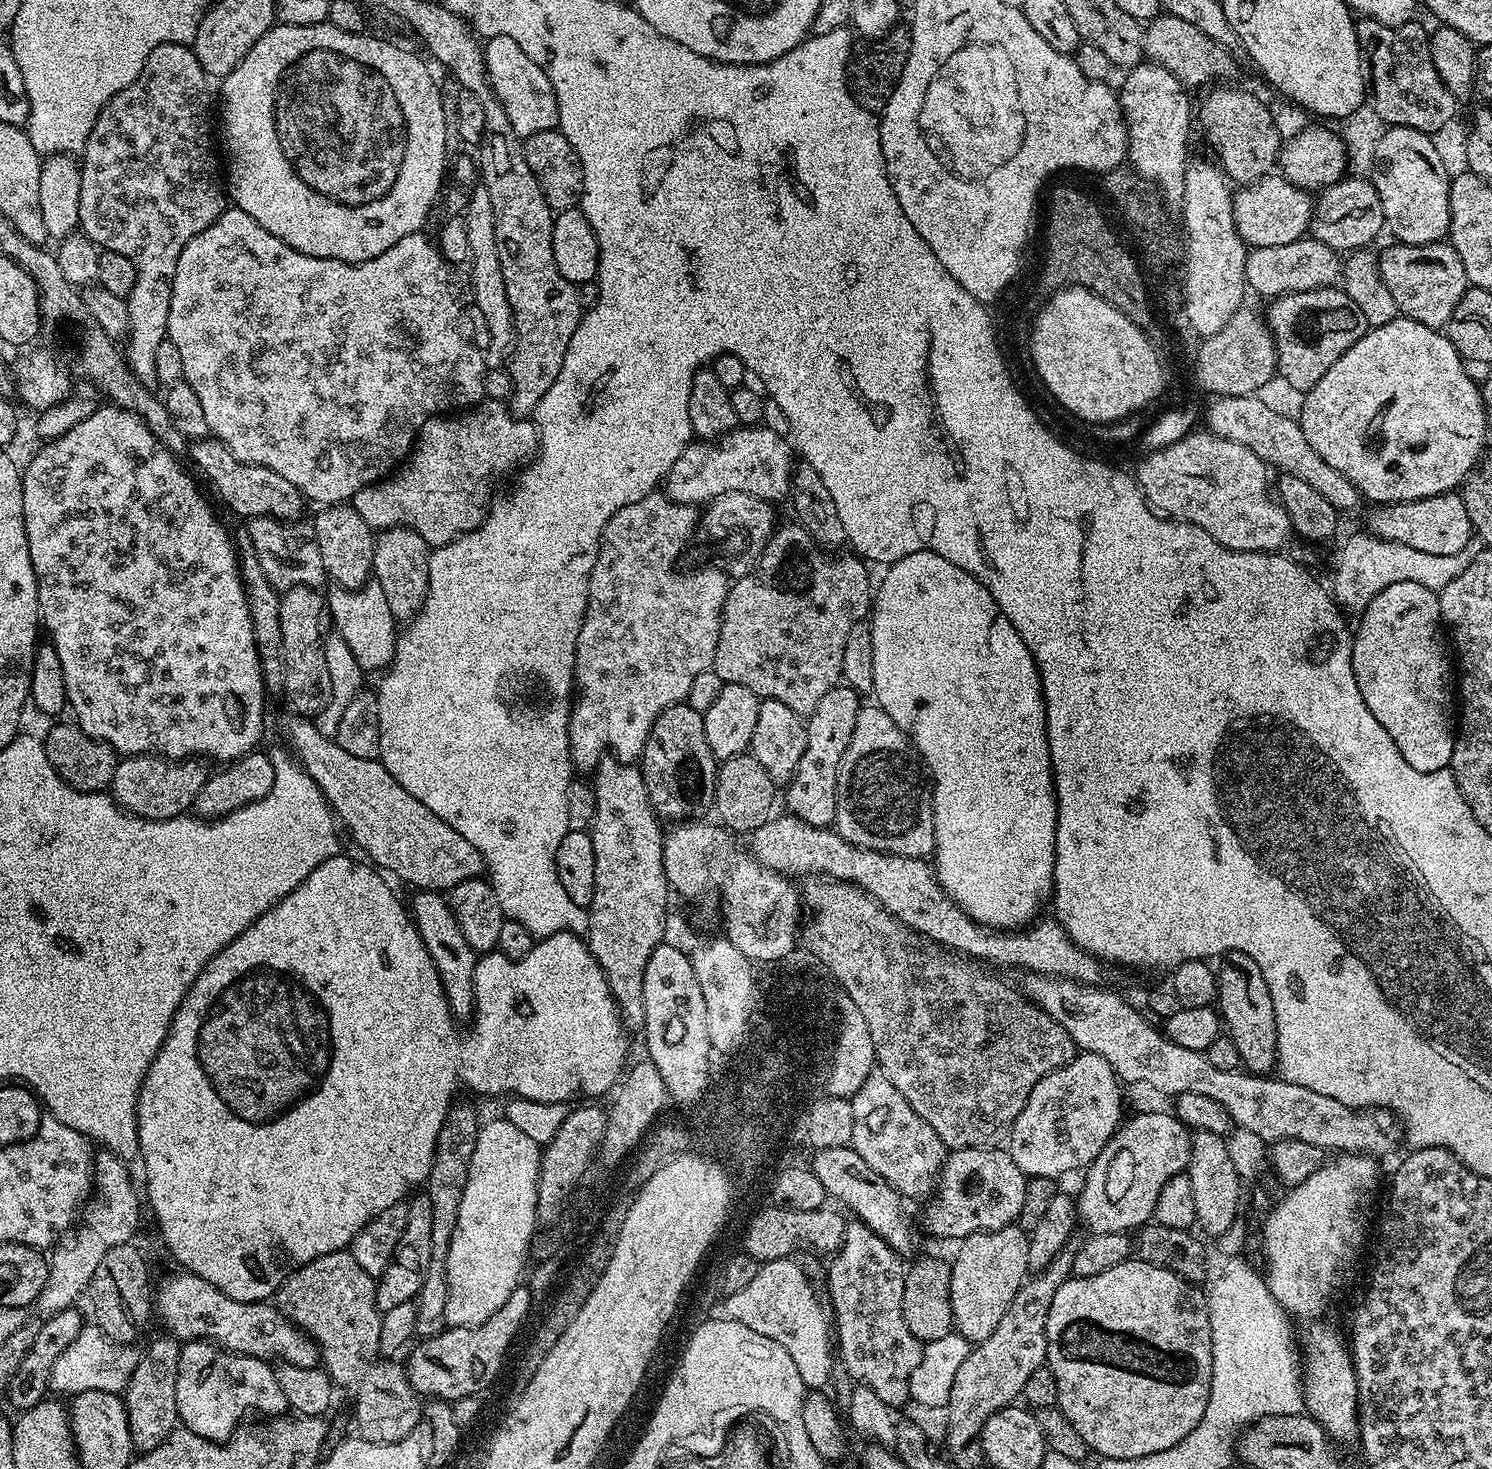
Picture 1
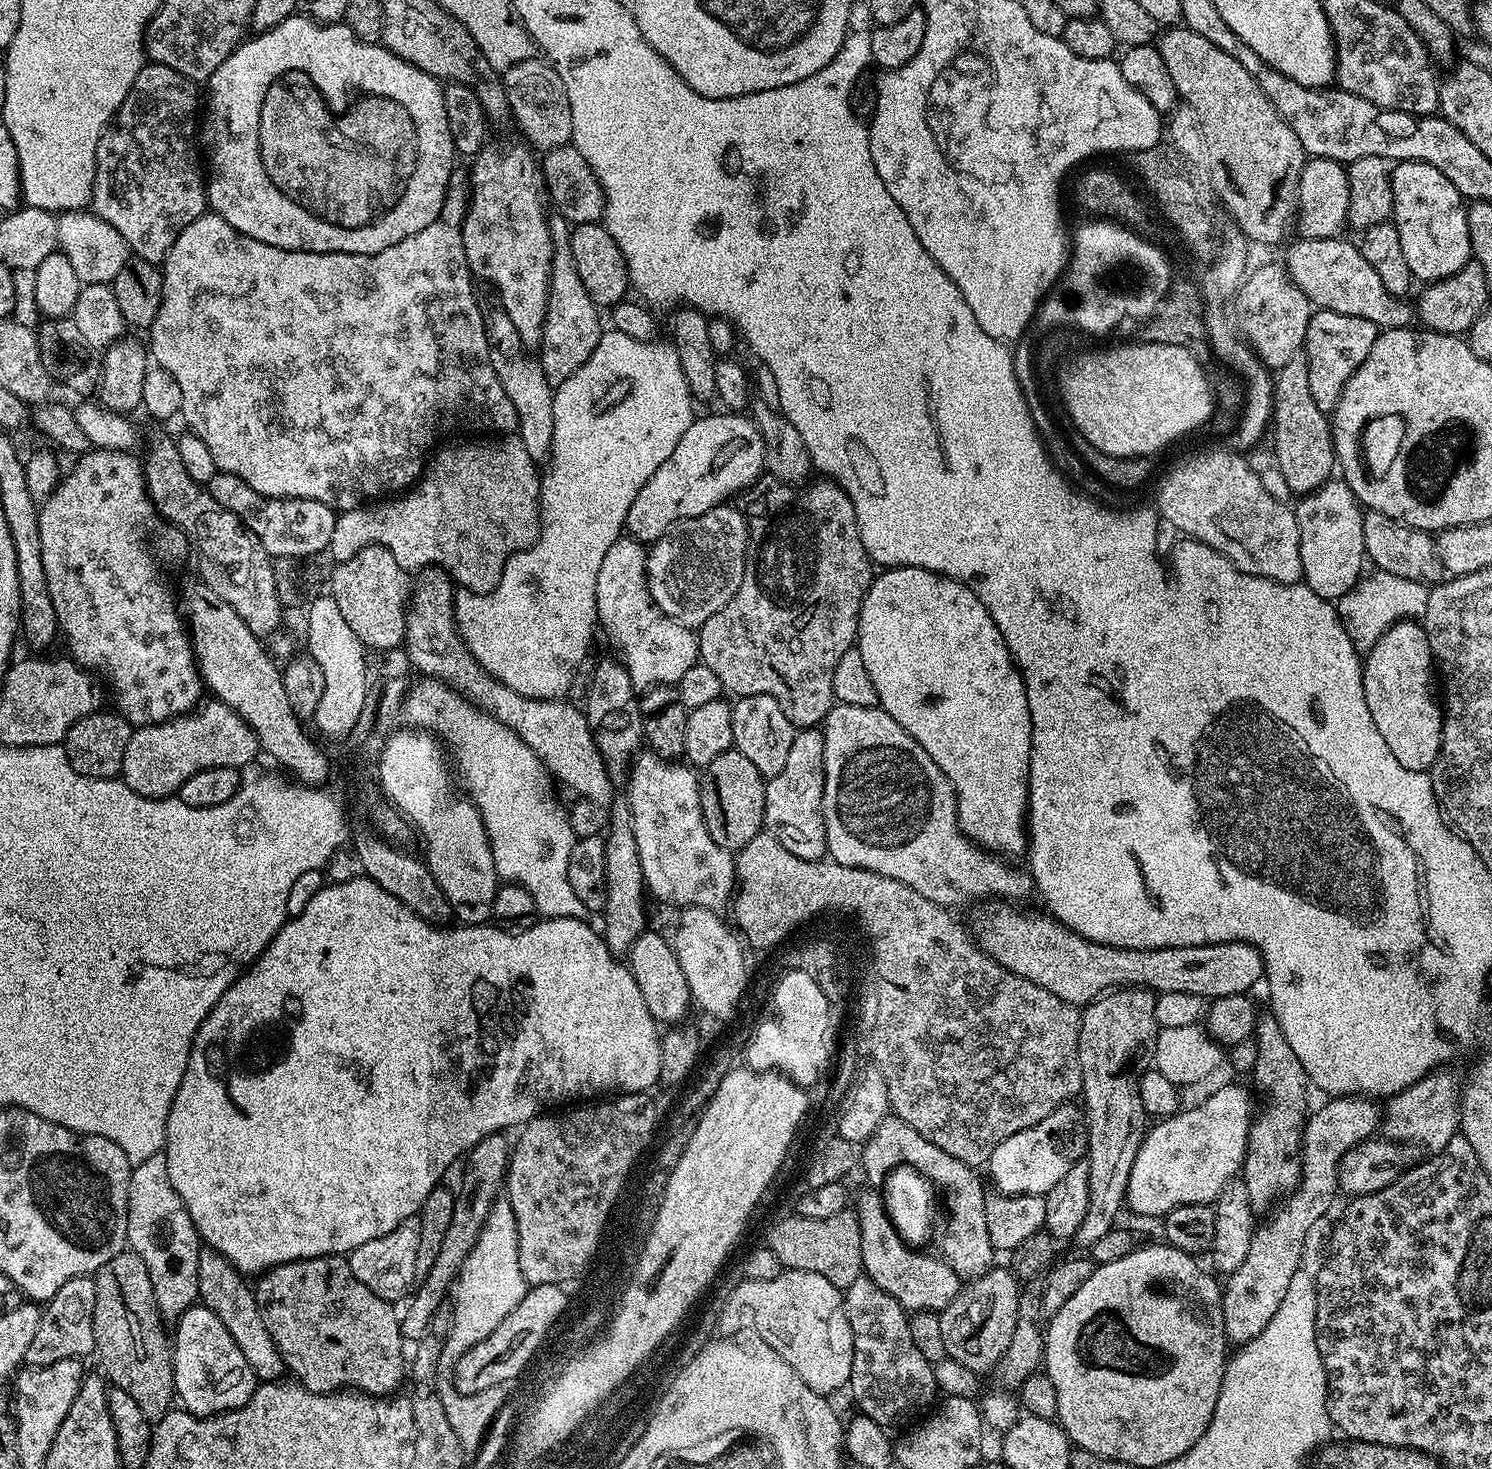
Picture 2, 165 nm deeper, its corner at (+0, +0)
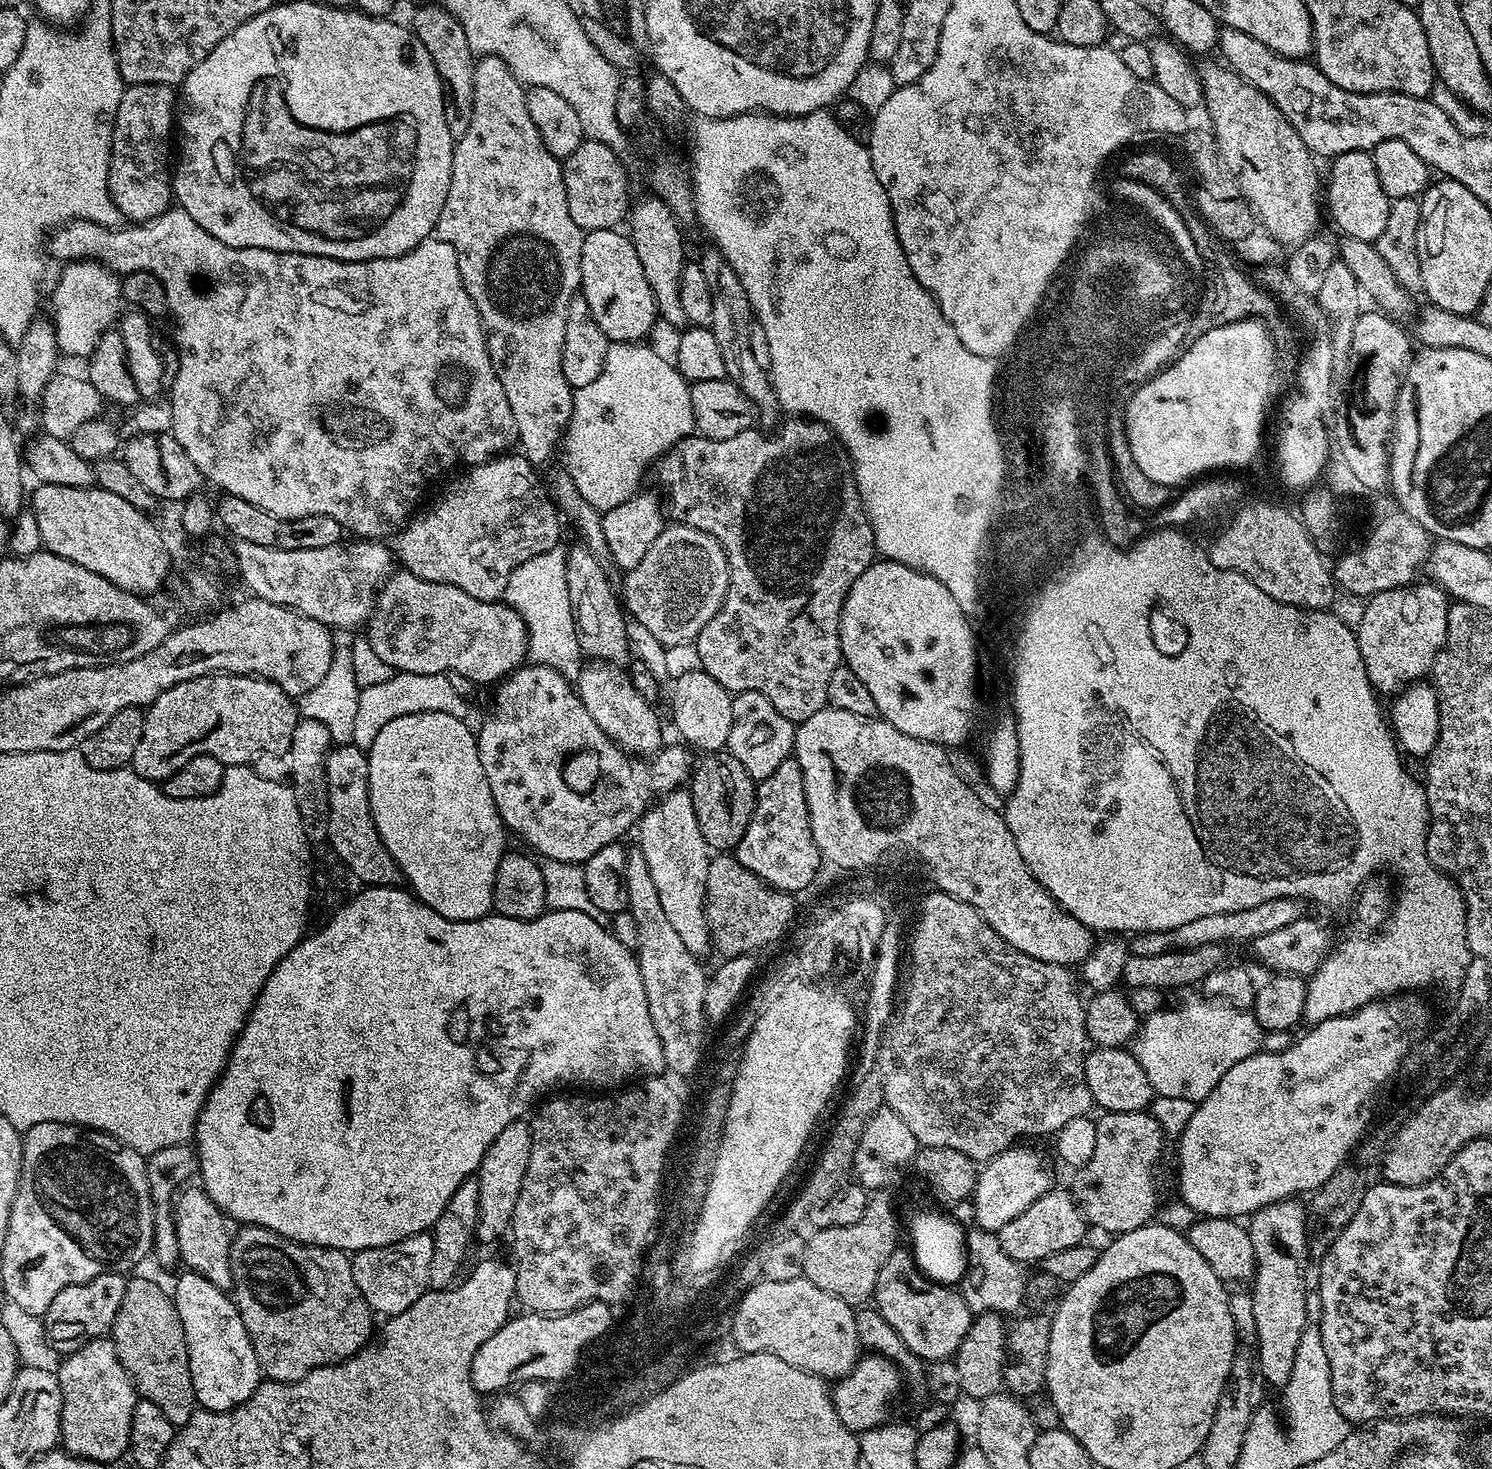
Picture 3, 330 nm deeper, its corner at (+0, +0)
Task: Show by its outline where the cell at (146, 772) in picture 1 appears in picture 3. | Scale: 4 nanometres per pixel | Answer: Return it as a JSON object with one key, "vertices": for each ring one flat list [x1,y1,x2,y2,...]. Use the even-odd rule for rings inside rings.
{"vertices":[[214,672,211,676,203,676,202,678,190,678,190,682,182,682,178,686,174,686,170,690,166,690,166,694,162,694,154,703,147,705,144,713,144,725,142,726,142,739,138,741,138,750,134,750,134,758,130,765,133,772,137,772,142,778,153,782,163,782,167,780,170,774,174,774,178,770,182,770,182,766,186,766,186,762,190,762,190,758,194,758,198,754,210,754,214,758,218,758,225,766,233,764,251,765,255,756,264,756,269,752,272,756,283,757,287,753,291,744,294,728,298,721,298,704,293,697,286,694,286,690,282,690,282,686,274,686,274,682,263,680,257,676,232,676,228,672]]}

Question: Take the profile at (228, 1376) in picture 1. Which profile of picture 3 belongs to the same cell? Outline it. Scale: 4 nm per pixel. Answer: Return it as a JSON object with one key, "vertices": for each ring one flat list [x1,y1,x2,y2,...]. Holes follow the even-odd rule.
{"vertices":[[181,1271,176,1280,174,1299,190,1358,190,1382,194,1382,196,1403,210,1412,228,1412,254,1395,262,1383,260,1363,254,1354,250,1334,236,1308,236,1301,225,1289,214,1286,196,1272]]}

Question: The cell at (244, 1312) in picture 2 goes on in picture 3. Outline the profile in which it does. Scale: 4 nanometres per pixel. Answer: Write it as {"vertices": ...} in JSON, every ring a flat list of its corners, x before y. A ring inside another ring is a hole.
{"vertices":[[185,1186,176,1193,174,1197,174,1215,176,1217,176,1233,178,1234,178,1250,180,1251,179,1263,187,1271,196,1272,202,1278,214,1282,214,1286,228,1290,232,1287,232,1259,230,1250,232,1249,233,1233,228,1232,230,1221,220,1207,204,1193,203,1187]]}

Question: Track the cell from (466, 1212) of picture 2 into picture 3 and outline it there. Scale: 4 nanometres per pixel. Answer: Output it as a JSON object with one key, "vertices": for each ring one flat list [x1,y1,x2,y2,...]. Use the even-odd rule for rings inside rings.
{"vertices":[[521,1118,510,1122,482,1158,474,1173,478,1182,478,1222,476,1240,479,1243,492,1244,509,1235,514,1218,514,1206,518,1202,518,1193,522,1190,522,1178,526,1178,526,1166,530,1166,530,1146,532,1145,532,1125]]}

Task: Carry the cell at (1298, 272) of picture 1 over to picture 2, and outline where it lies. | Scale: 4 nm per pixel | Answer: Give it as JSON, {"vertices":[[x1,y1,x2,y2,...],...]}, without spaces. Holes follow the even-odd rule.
{"vertices":[[1333,238,1331,240,1306,240,1297,239,1297,244,1289,243,1288,260,1286,267,1288,276,1306,294,1306,298,1317,309,1326,312,1337,312,1338,314,1350,314,1354,318,1366,318,1374,322,1377,329,1385,328,1406,328,1413,323,1414,308,1407,299,1394,295,1391,290,1378,278,1378,273,1374,271,1374,266,1366,262,1366,258,1360,253,1359,247,1352,244,1345,238]]}

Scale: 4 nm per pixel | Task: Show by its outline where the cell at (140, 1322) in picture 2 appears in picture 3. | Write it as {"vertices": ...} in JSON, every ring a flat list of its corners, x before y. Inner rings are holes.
{"vertices":[[131,1277,122,1298,122,1306,114,1318,110,1339,118,1350,118,1358,132,1379,137,1393,154,1402,170,1418,173,1429,179,1430,198,1410,194,1382,190,1382,190,1358,182,1318,178,1318,176,1301,152,1280]]}

